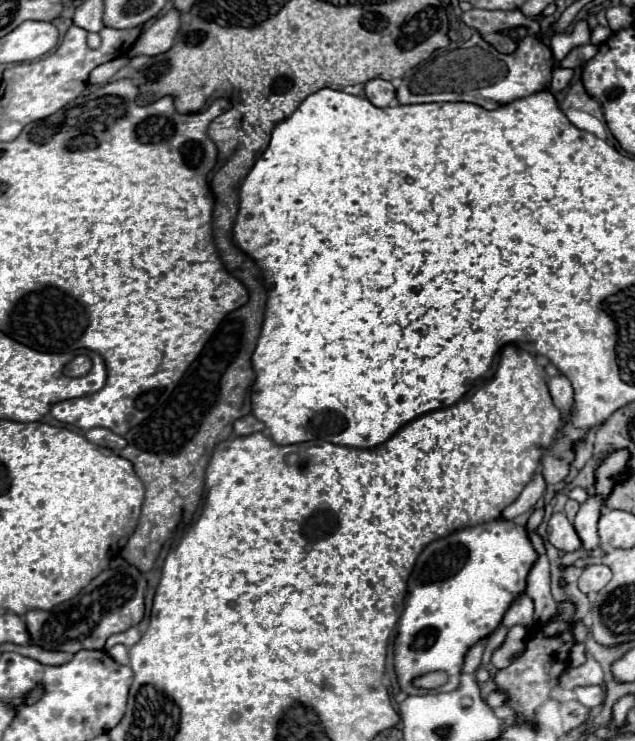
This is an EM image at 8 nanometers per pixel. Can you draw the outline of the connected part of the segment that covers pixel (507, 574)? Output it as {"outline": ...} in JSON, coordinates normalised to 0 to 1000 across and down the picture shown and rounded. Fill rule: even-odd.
{"outline":[[[797,700],[718,714],[715,719],[671,735],[643,779],[639,822],[627,835],[627,854],[620,862],[620,906],[630,930],[643,938],[668,938],[674,933],[649,927],[646,919],[674,906],[702,906],[709,919],[687,933],[715,933],[724,922],[724,903],[734,879],[787,843],[797,822],[825,800],[828,776],[844,754],[847,746],[841,744],[828,714]]]}

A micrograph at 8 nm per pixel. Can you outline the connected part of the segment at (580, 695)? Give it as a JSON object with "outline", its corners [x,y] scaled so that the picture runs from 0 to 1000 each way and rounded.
{"outline":[[[907,927],[907,943],[923,954],[942,954],[951,949],[951,930],[948,927]]]}

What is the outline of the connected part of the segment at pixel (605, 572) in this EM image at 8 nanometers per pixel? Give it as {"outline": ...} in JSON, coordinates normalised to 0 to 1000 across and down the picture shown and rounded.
{"outline":[[[926,762],[910,784],[910,792],[926,800],[926,798],[945,798],[957,784],[964,781],[964,771],[954,762]]]}

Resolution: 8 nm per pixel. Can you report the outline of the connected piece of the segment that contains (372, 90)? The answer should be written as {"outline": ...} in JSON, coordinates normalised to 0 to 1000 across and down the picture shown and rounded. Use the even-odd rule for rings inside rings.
{"outline":[[[586,107],[586,109],[576,112],[576,131],[592,144],[611,144],[624,134],[624,120],[620,120],[620,115],[614,109]]]}

